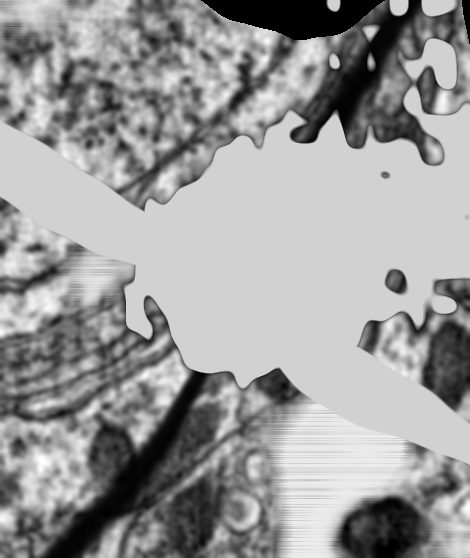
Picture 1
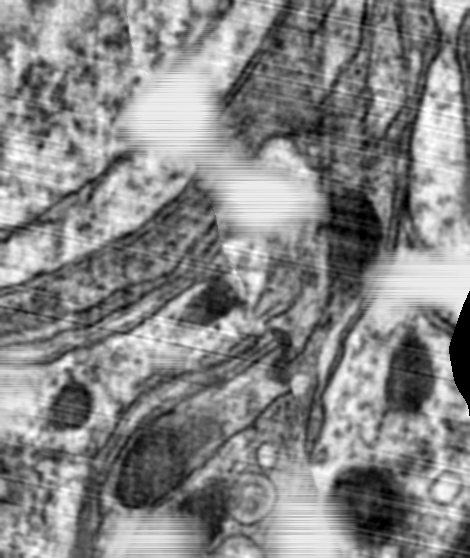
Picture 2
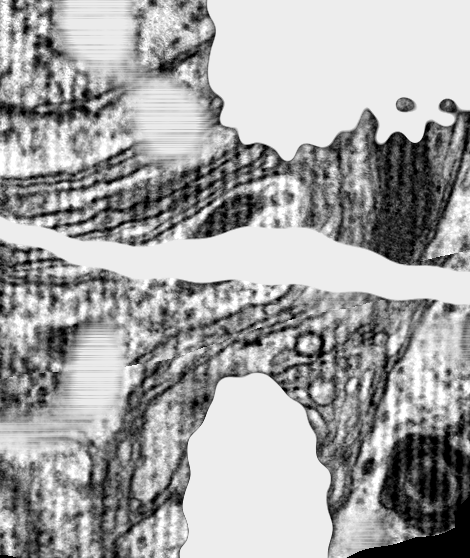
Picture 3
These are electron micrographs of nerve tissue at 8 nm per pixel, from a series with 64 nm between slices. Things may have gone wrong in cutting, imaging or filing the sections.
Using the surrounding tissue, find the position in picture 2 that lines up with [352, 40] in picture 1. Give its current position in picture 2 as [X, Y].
[287, 10]

